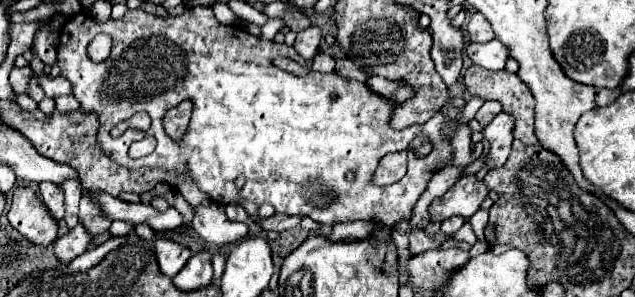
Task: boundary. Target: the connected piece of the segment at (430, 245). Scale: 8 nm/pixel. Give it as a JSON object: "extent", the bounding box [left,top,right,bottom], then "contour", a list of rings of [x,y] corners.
{"extent":[409,229,447,254],"contour":[[[413,229],[409,237],[409,251],[411,254],[418,254],[430,249],[436,249],[447,240],[447,235],[438,232],[433,239],[430,239],[424,230]]]}

